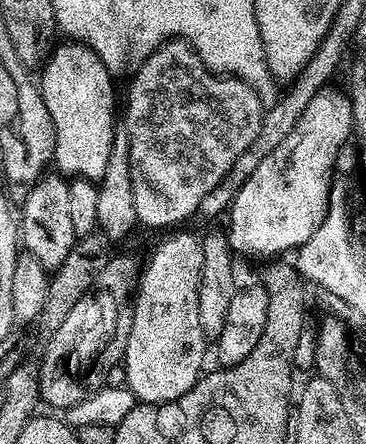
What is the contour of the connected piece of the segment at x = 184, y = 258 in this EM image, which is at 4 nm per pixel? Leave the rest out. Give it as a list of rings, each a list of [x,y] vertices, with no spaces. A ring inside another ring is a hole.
[[[171,232],[164,242],[159,242],[155,246],[155,251],[151,254],[151,259],[148,260],[147,266],[142,267],[139,275],[138,283],[134,288],[133,301],[131,303],[132,310],[132,326],[129,328],[129,332],[126,336],[127,347],[124,348],[124,356],[121,361],[121,369],[127,373],[127,379],[125,379],[125,385],[127,389],[132,390],[135,393],[136,399],[139,402],[153,402],[156,404],[174,404],[178,398],[185,396],[185,392],[189,392],[194,388],[195,383],[199,381],[201,377],[201,371],[203,366],[203,353],[208,353],[209,340],[201,332],[201,315],[197,309],[199,303],[199,277],[201,276],[201,264],[203,263],[203,257],[201,256],[201,248],[203,247],[202,241],[197,237],[194,238],[191,234],[175,234],[179,232]]]

